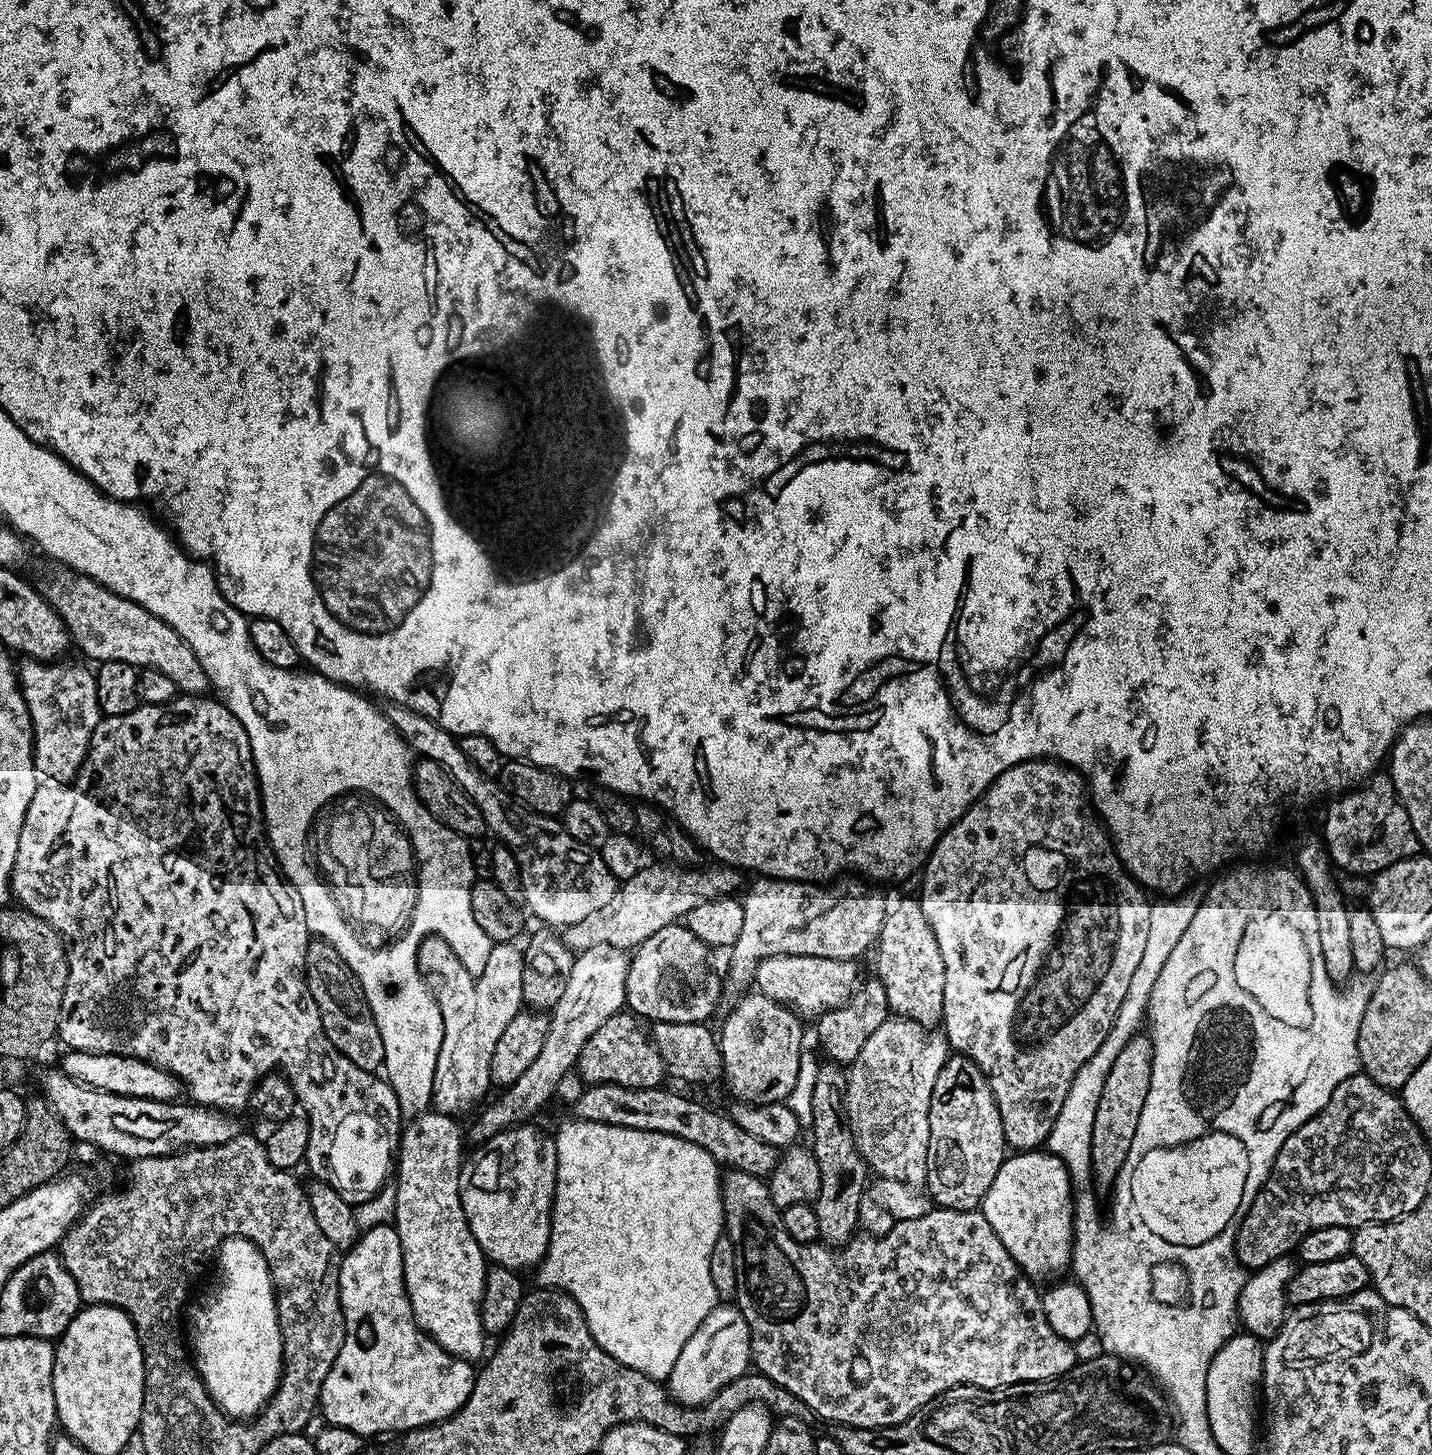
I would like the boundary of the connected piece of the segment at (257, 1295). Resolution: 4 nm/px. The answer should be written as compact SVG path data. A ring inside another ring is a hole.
M229 1236L220 1244L219 1256L220 1273L216 1276L216 1285L209 1290L208 1297L192 1316L190 1352L194 1357L194 1367L217 1408L229 1418L252 1418L264 1409L264 1405L275 1394L284 1366L284 1343L276 1313L276 1290L272 1286L266 1258L262 1258L252 1241L240 1236Z

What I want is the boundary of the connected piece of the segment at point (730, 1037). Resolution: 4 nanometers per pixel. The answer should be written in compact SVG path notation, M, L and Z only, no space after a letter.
M759 990L753 991L753 996L742 997L729 1010L720 1032L718 1028L718 1043L724 1063L722 1084L728 1087L733 1101L741 1104L779 1104L787 1101L790 1090L794 1090L794 1082L798 1082L800 1054L805 1047L804 1028L800 1023L801 1017L791 1008L766 998Z

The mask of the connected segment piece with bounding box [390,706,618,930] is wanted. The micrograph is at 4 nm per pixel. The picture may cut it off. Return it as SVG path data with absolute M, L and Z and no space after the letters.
M393 707L390 719L400 737L417 757L438 762L448 771L452 781L478 806L485 829L497 836L499 843L510 849L518 862L520 892L527 911L541 920L541 925L556 930L571 924L580 926L604 911L618 895L618 881L593 845L574 838L555 816L543 816L524 807L515 796L502 790L493 777L483 776L462 754L460 741L430 718L409 708Z

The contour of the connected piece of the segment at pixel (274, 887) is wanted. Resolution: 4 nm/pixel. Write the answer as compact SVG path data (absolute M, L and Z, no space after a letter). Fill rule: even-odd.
M180 694L177 695L175 700L169 700L166 704L141 703L140 707L136 708L130 714L105 716L101 718L88 743L88 754L85 756L83 764L80 765L80 771L76 773L74 779L71 782L41 783L39 787L37 787L34 798L30 798L30 806L26 810L26 818L22 822L22 834L18 838L18 854L16 855L14 866L12 867L10 892L14 900L17 900L15 903L19 905L21 909L28 911L30 914L37 915L38 918L44 919L46 923L49 923L50 926L57 931L57 934L64 942L64 949L67 952L68 958L68 977L66 978L65 996L62 998L58 1031L58 1040L61 1040L64 1044L68 1044L64 1046L77 1052L97 1052L98 1054L114 1054L115 1056L133 1056L139 1060L145 1060L146 1063L164 1069L169 1075L179 1080L179 1083L183 1085L186 1092L188 1090L189 1094L192 1095L189 1097L191 1097L195 1103L228 1112L238 1112L238 1109L241 1108L242 1110L247 1105L249 1094L252 1093L253 1086L259 1080L262 1072L282 1070L282 1075L292 1083L292 1090L296 1095L303 1115L308 1117L310 1142L308 1143L306 1168L312 1171L311 1175L315 1177L315 1179L334 1186L334 1190L343 1200L355 1206L366 1202L371 1196L381 1191L381 1189L387 1185L384 1184L387 1180L389 1183L390 1173L394 1168L394 1157L398 1152L400 1133L402 1131L402 1117L400 1107L398 1106L398 1098L396 1097L396 1091L389 1086L387 1079L381 1078L375 1072L367 1072L358 1066L354 1066L354 1062L350 1062L350 1058L343 1056L330 1042L330 1038L326 1038L326 1034L322 1030L320 1011L314 1002L314 998L310 994L308 980L304 976L306 950L310 943L310 933L308 931L308 923L306 922L306 910L302 910L302 898L298 898L298 890L294 890L291 884L289 884L287 879L282 875L276 863L276 856L272 852L272 846L268 843L266 829L264 827L264 817L262 815L262 805L260 803L260 783L256 781L256 774L252 766L250 738L246 734L242 722L238 722L238 718L234 718L234 714L228 709L227 704L221 702L219 699L216 699L217 701L211 700L210 697L211 695L208 694L202 696Z

